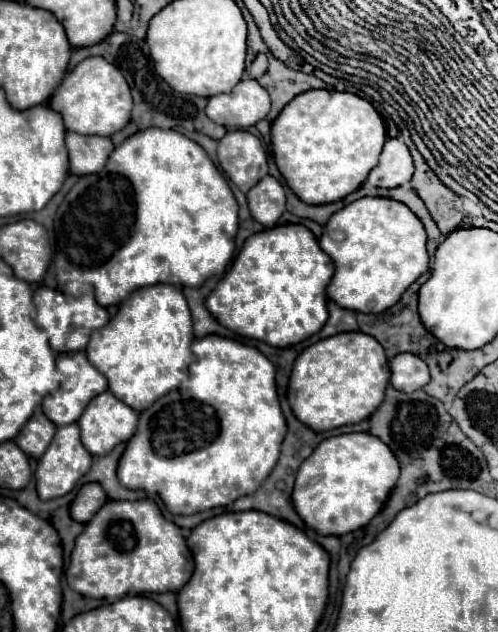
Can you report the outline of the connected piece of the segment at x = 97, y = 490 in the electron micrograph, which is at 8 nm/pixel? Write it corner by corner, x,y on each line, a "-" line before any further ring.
88,482
78,490
78,494
70,506
70,514
76,522
86,524
90,520
90,516
94,516
94,512
98,512
98,508
102,508
102,504
106,500
108,500
108,496
102,490
102,486
98,482

